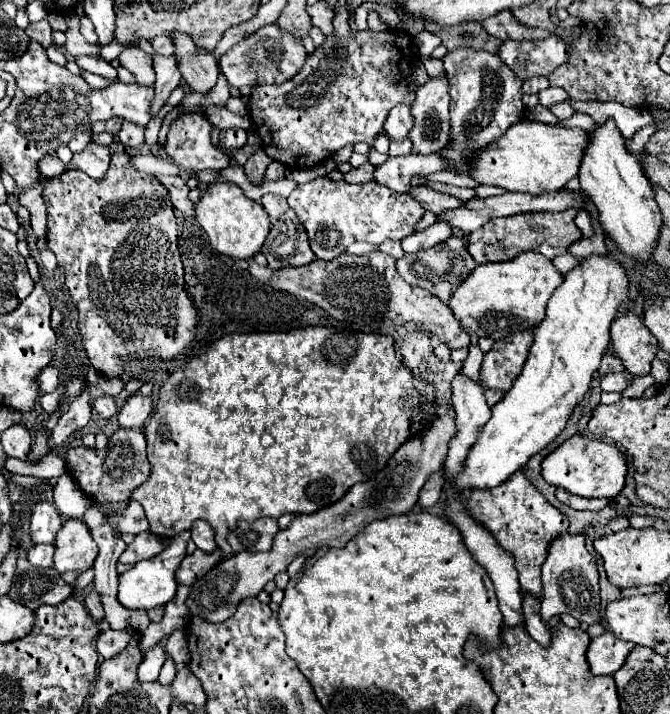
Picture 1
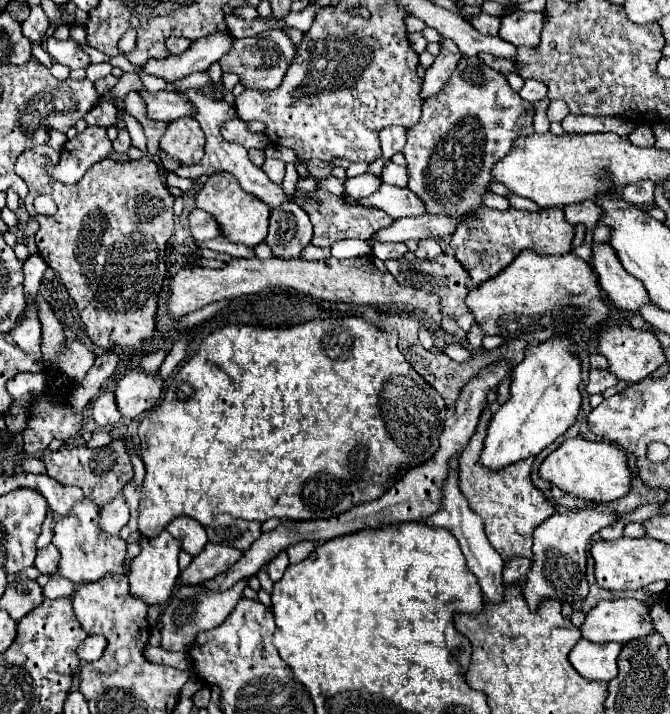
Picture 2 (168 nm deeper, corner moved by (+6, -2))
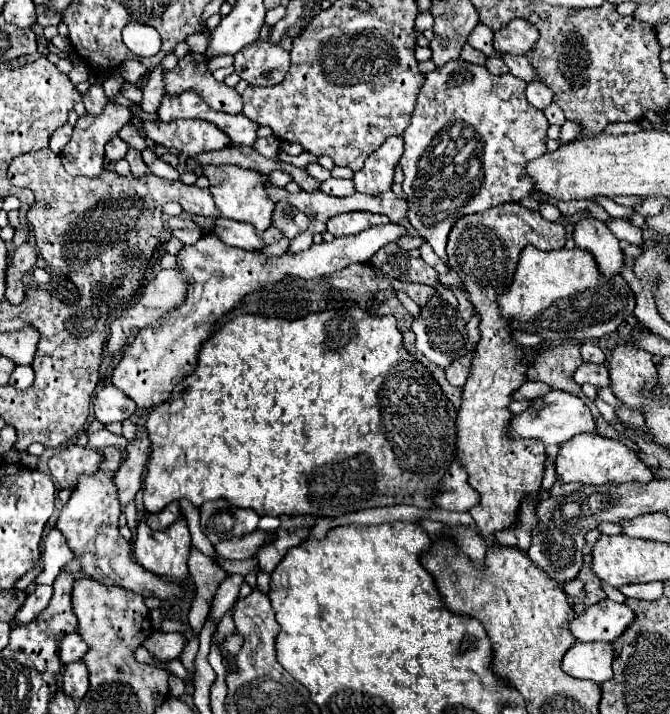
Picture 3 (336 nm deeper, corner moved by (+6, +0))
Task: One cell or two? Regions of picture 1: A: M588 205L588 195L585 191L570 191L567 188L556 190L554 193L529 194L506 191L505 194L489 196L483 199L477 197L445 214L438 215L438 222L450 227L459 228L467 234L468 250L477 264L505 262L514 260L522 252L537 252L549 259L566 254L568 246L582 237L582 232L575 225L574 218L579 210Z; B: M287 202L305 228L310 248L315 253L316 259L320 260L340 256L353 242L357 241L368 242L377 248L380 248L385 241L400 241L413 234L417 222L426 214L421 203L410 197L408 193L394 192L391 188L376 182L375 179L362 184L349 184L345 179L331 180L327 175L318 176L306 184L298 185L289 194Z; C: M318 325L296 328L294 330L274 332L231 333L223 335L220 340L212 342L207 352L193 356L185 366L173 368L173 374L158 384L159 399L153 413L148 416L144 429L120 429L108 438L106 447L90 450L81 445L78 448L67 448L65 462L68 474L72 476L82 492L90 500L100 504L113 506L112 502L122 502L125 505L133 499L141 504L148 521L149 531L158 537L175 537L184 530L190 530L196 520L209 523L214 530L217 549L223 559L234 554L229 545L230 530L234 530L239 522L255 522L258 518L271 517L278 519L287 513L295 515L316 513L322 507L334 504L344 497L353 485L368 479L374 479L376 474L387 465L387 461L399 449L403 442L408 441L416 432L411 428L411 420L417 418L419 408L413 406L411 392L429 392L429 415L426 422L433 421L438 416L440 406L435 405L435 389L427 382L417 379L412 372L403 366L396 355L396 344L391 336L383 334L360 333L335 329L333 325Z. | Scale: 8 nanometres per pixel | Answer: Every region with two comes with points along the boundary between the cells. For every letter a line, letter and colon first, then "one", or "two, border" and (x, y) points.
A: two, border (577, 211), (573, 207), (566, 207), (561, 211), (528, 211), (492, 217), (467, 234)
B: one
C: two, border (142, 429), (149, 474), (132, 493), (131, 498)

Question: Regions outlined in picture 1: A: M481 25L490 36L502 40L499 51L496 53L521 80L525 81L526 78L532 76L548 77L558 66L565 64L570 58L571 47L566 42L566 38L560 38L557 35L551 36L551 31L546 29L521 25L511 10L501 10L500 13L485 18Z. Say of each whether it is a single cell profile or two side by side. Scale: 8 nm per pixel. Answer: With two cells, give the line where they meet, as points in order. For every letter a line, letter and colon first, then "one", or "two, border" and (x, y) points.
A: two, border (551, 36), (534, 40), (509, 39), (502, 41)

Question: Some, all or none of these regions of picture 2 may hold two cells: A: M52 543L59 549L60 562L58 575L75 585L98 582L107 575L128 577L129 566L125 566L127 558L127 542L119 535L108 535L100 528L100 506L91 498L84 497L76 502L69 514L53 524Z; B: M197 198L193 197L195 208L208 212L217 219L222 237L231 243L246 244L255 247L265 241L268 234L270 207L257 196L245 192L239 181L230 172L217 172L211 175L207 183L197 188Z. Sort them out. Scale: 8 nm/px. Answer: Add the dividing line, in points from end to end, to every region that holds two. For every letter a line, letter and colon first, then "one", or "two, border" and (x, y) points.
A: one
B: one

